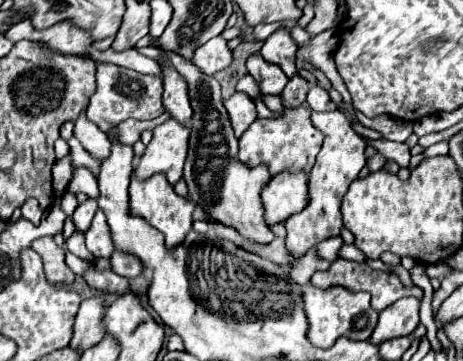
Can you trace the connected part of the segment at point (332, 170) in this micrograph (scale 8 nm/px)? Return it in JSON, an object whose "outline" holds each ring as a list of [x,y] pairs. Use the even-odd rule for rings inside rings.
{"outline":[[[311,111],[311,123],[325,135],[323,147],[317,155],[317,163],[309,175],[309,195],[311,201],[309,205],[289,217],[285,221],[287,227],[287,247],[295,257],[301,257],[307,253],[309,247],[337,235],[343,229],[343,219],[341,219],[341,201],[343,195],[347,193],[349,185],[353,183],[353,179],[357,179],[359,171],[365,167],[365,141],[353,131],[351,123],[347,121],[347,117],[341,111],[329,111],[329,113],[315,113]],[[341,143],[347,143],[347,147],[341,147]]]}

